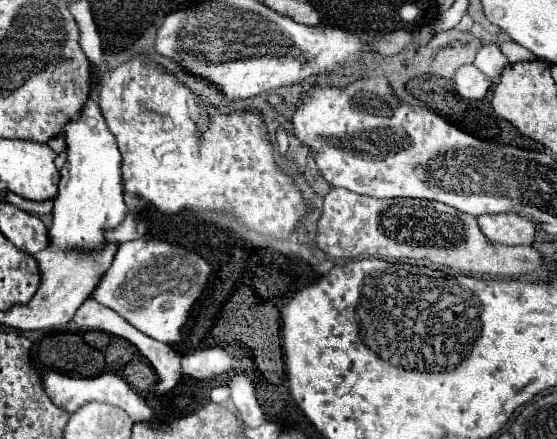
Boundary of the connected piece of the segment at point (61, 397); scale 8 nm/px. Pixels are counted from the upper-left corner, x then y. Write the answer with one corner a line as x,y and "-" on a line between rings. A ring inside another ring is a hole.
47,372
47,374
43,374
41,380
43,380
43,388
45,388
47,396
51,398
51,402
69,414
73,414
85,402
99,400
99,402
107,402
107,404
115,404
115,406
123,408
133,418
133,422
145,422
153,416
147,402
137,392
133,392
131,386
121,376
115,376
115,374
101,374
95,378
69,378
59,372

